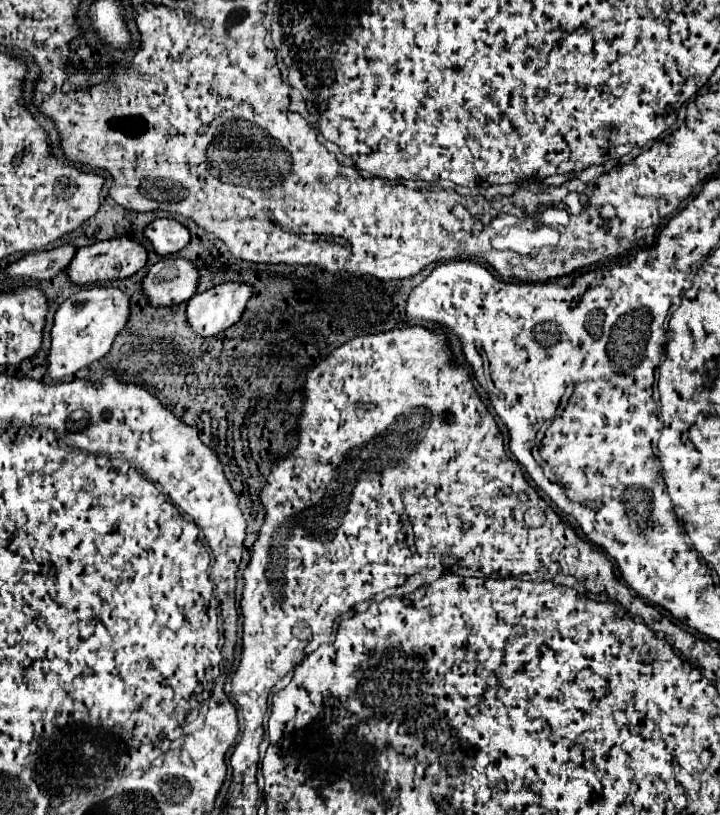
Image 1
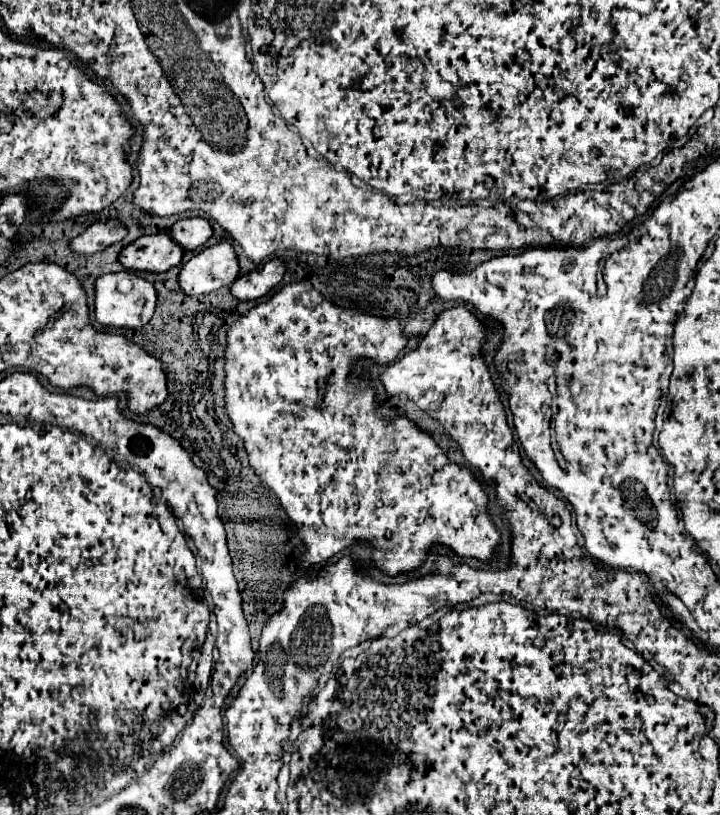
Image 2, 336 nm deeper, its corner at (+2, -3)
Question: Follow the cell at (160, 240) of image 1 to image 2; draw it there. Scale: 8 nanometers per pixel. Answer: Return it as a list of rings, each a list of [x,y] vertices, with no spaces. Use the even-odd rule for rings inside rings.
[[[180,219],[170,227],[170,237],[184,249],[198,249],[212,237],[212,227],[206,219]]]

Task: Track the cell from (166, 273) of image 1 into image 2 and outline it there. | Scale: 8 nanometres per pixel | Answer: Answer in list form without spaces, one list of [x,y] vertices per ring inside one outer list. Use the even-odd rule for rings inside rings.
[[[228,243],[202,249],[182,265],[178,285],[186,295],[202,295],[230,285],[238,275],[236,253]]]

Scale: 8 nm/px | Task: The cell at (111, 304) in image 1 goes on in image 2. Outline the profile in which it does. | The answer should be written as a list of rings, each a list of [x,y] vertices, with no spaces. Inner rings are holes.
[[[122,271],[122,273],[110,273],[110,275],[100,275],[94,281],[94,291],[96,291],[96,301],[94,301],[94,313],[96,321],[102,327],[116,327],[116,329],[140,329],[144,327],[156,307],[156,289],[152,283],[144,281],[132,271]]]

